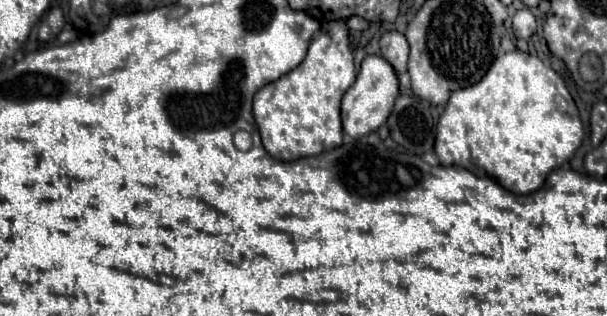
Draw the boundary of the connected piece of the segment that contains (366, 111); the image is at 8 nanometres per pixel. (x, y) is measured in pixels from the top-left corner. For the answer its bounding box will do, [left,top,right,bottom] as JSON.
[341,55,399,139]

